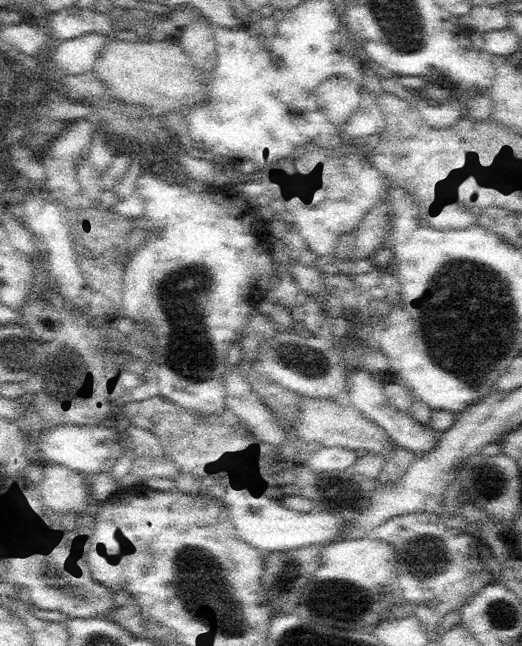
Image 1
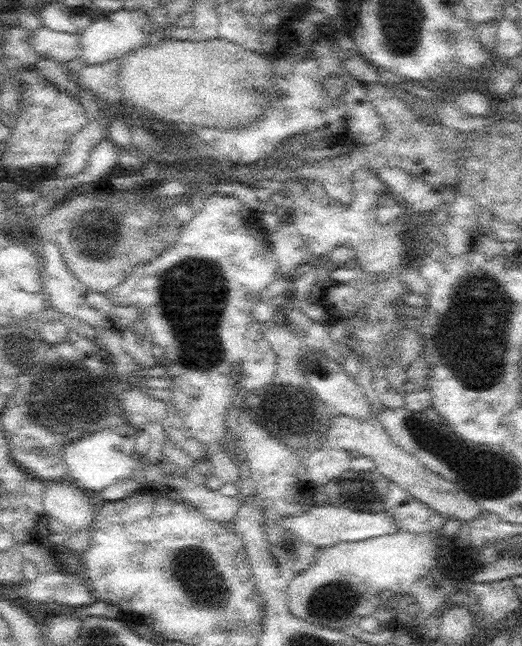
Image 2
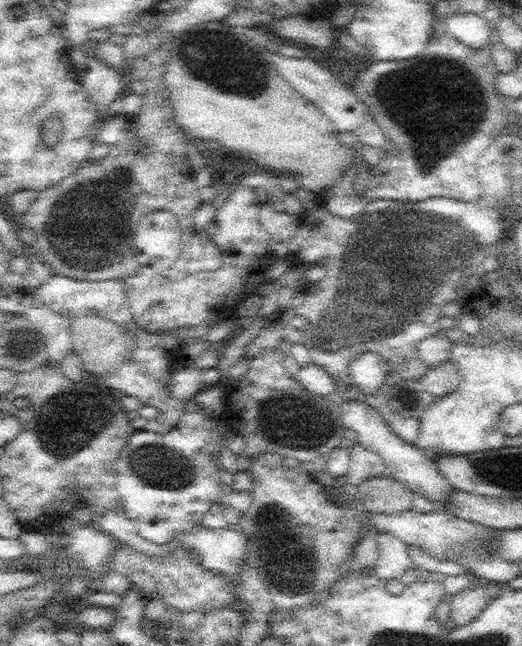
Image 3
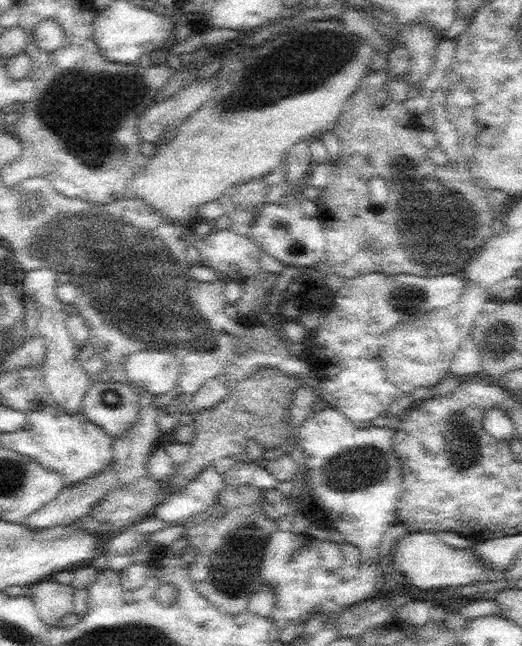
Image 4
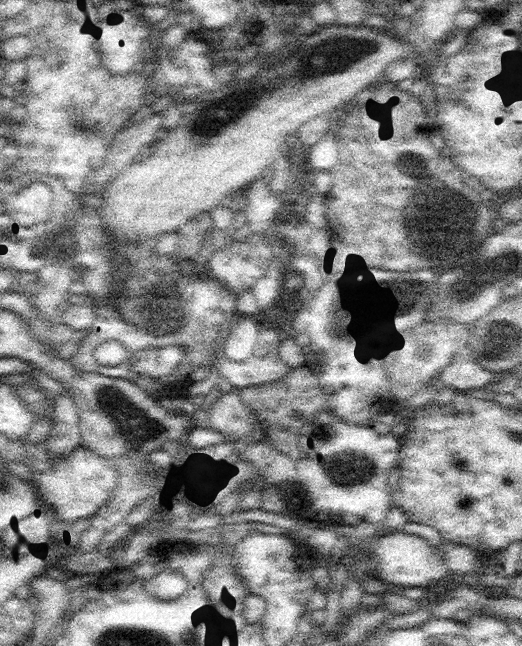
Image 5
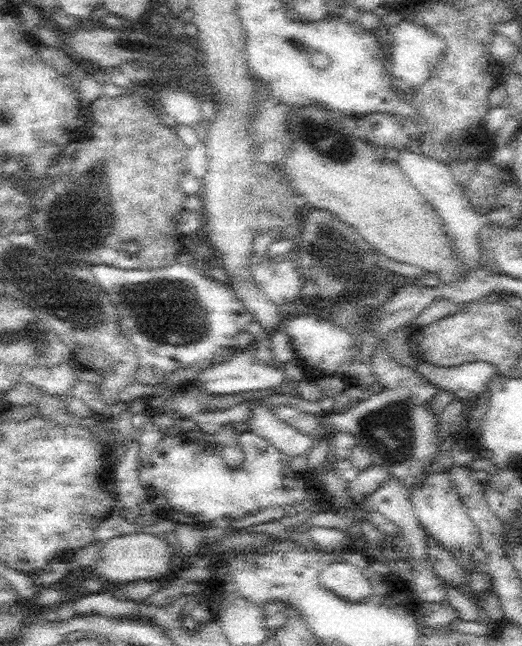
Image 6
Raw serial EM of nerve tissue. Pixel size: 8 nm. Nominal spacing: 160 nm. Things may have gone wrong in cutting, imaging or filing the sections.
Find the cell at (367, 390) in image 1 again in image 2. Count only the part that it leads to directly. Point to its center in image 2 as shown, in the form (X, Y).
(494, 477)

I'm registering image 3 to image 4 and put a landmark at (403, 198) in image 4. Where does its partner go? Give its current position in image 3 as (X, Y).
(118, 198)

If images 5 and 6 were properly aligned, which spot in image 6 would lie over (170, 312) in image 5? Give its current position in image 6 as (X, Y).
(351, 312)

